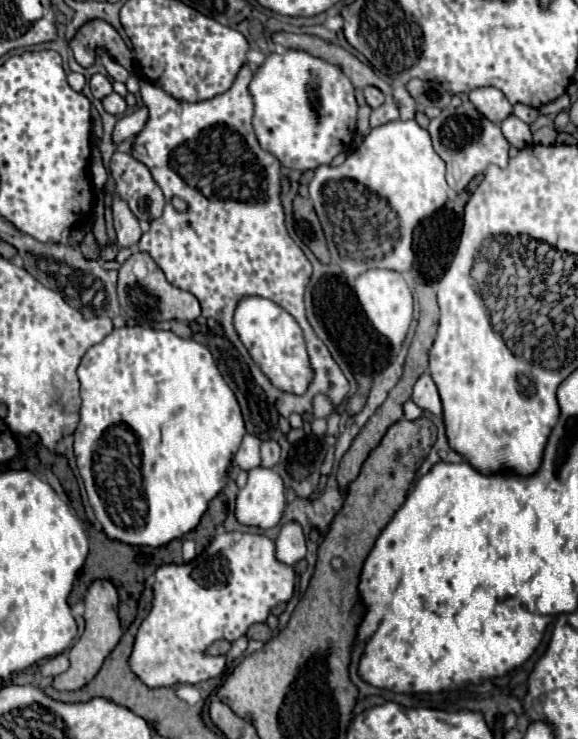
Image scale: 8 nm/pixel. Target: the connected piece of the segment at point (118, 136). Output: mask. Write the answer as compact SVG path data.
M143 106L143 108L139 108L139 110L135 110L133 114L129 114L129 116L121 118L121 120L115 124L113 140L119 144L121 140L135 136L137 132L141 132L141 130L143 130L143 126L145 126L147 118L149 118L149 110L147 110L145 106Z

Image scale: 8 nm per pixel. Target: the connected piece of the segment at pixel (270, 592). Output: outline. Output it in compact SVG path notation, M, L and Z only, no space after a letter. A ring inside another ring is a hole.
M218 532L211 544L199 556L187 564L165 564L155 572L153 584L153 608L149 616L137 630L133 654L129 658L131 670L149 686L175 686L175 684L199 684L209 678L217 678L225 672L227 658L225 656L209 656L207 648L215 640L237 640L245 636L247 628L257 622L265 622L271 608L289 602L295 592L295 570L277 562L275 542L261 534L245 534L245 532Z

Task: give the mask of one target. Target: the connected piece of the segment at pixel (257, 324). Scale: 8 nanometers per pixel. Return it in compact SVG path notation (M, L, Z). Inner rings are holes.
M249 296L243 298L235 310L235 330L249 350L255 364L263 370L263 374L281 390L303 394L313 378L313 372L309 368L309 358L303 342L303 334L295 318L285 312L281 306L277 306L271 300Z

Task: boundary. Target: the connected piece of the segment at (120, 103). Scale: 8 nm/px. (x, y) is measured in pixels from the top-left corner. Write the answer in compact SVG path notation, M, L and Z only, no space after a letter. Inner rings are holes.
M111 92L107 98L103 98L103 106L109 114L115 114L115 116L121 116L127 110L127 102L117 92Z

